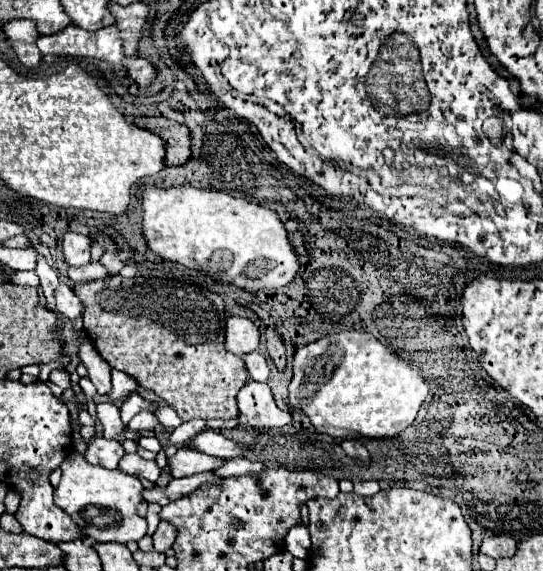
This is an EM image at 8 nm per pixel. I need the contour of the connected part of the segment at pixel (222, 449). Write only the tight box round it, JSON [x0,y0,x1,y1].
[185,430,241,458]

